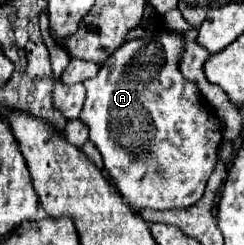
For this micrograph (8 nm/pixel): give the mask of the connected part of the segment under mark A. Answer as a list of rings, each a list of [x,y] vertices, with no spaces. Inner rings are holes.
[[[156,33],[150,39],[126,41],[100,67],[94,79],[84,81],[86,103],[80,113],[90,129],[90,141],[98,147],[104,161],[104,173],[114,181],[126,205],[138,213],[140,209],[166,211],[190,207],[202,199],[208,177],[218,161],[222,141],[222,123],[200,97],[196,83],[186,81],[178,69],[182,53],[180,37],[172,33]]]

